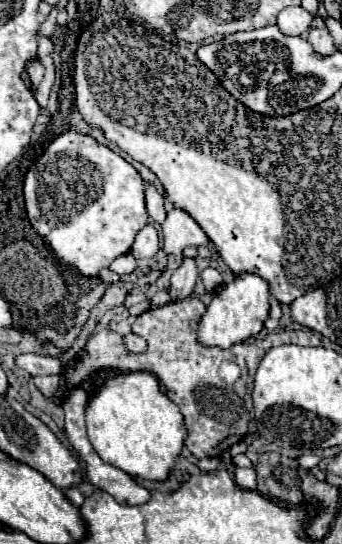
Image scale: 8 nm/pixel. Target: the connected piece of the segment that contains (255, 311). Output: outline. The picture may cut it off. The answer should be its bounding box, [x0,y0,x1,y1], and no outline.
[197,273,269,349]

